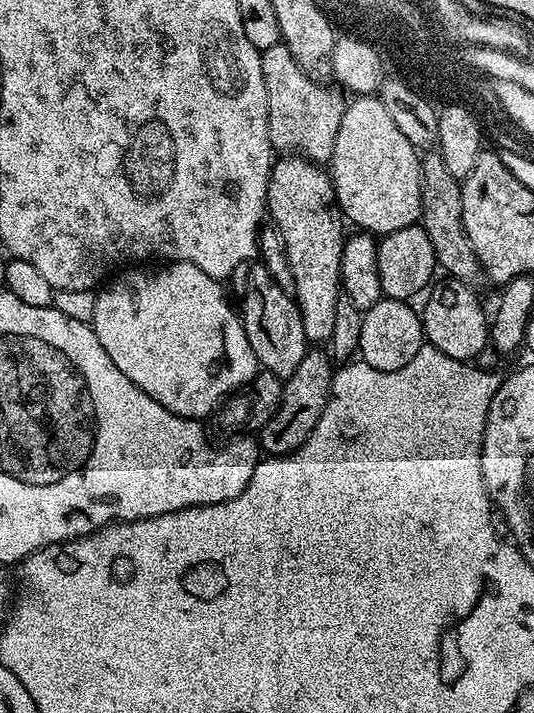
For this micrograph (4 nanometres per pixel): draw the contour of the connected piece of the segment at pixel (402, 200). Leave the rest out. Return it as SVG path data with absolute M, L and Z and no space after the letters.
M360 94L349 99L344 105L344 113L338 126L338 138L334 138L334 150L330 161L332 188L336 191L336 202L345 221L357 224L357 229L377 237L390 234L394 230L402 230L402 226L410 226L421 219L423 210L422 192L420 189L421 153L398 130L394 118L382 106L379 95Z

